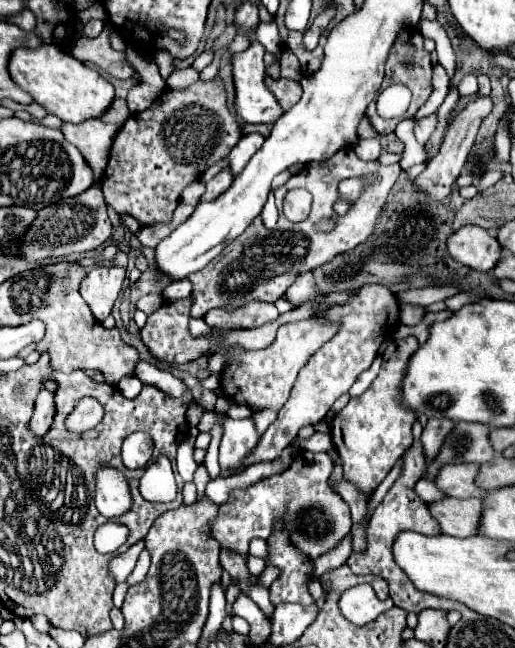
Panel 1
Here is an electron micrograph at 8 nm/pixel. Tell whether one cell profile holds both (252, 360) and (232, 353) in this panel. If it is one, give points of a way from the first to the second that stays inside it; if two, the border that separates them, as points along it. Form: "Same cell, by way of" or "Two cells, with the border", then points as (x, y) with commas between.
Same cell, by way of (242, 356)

